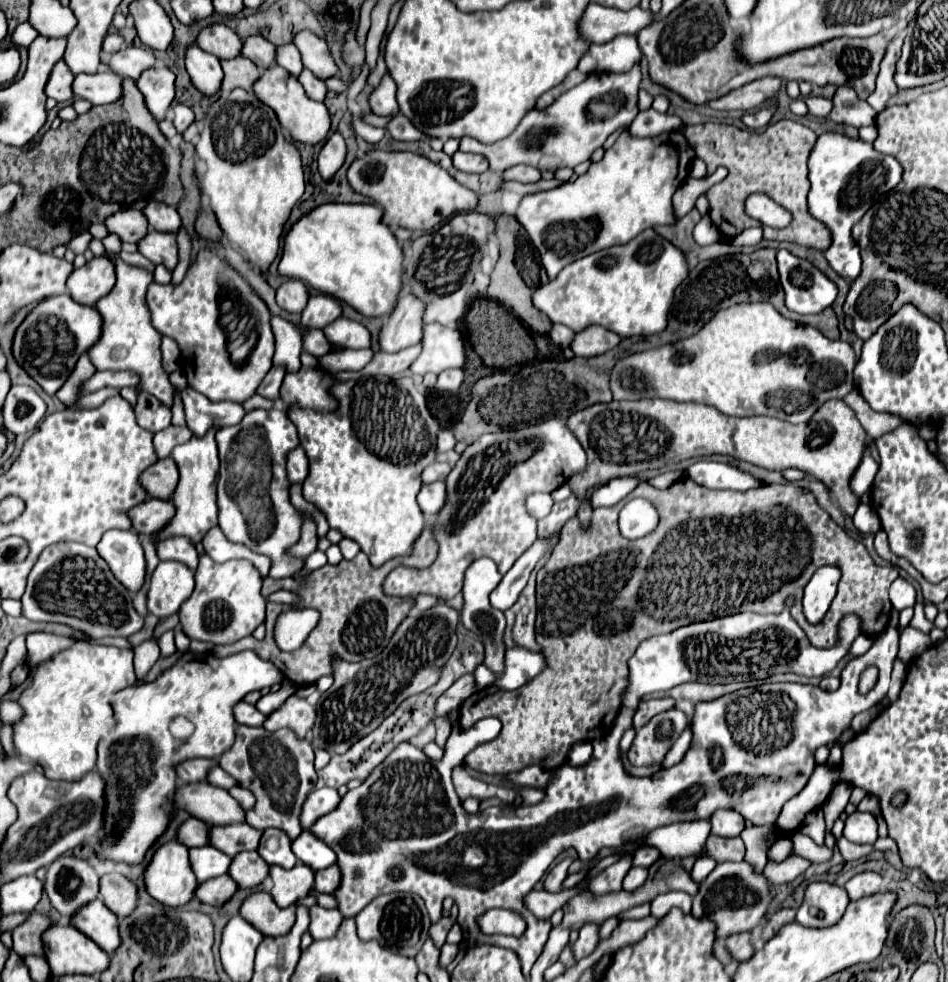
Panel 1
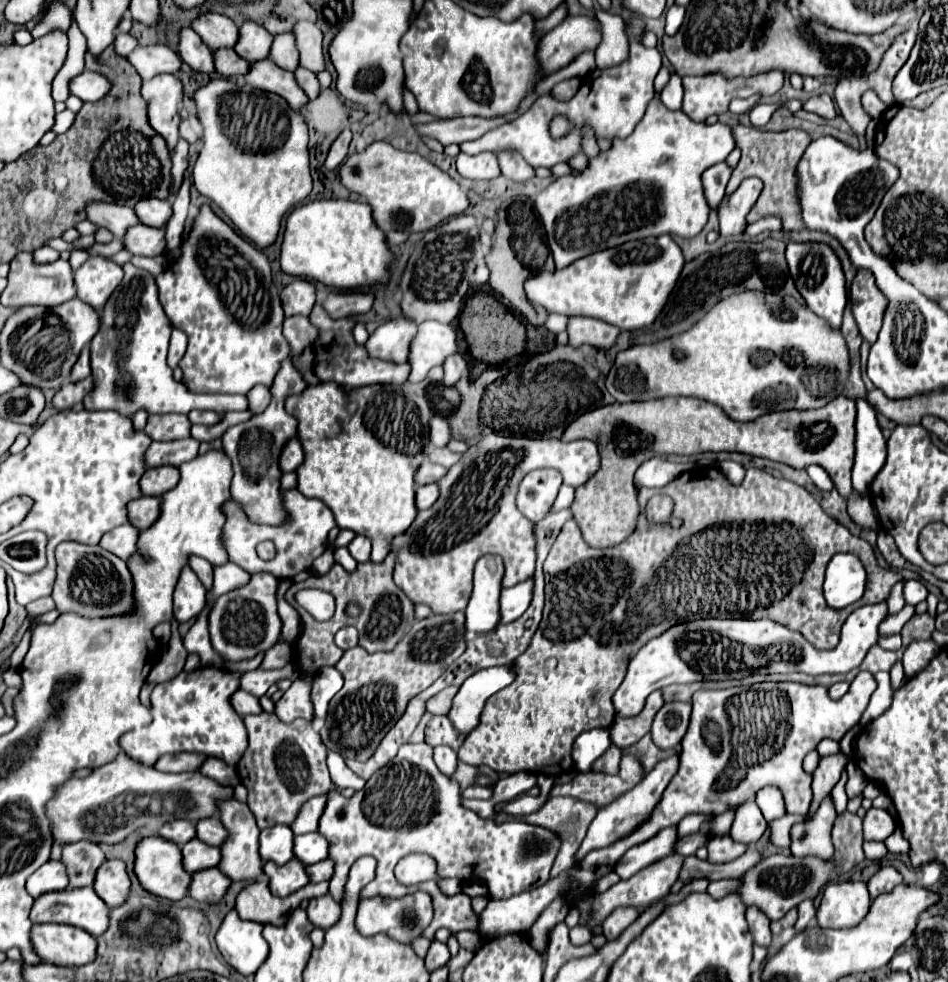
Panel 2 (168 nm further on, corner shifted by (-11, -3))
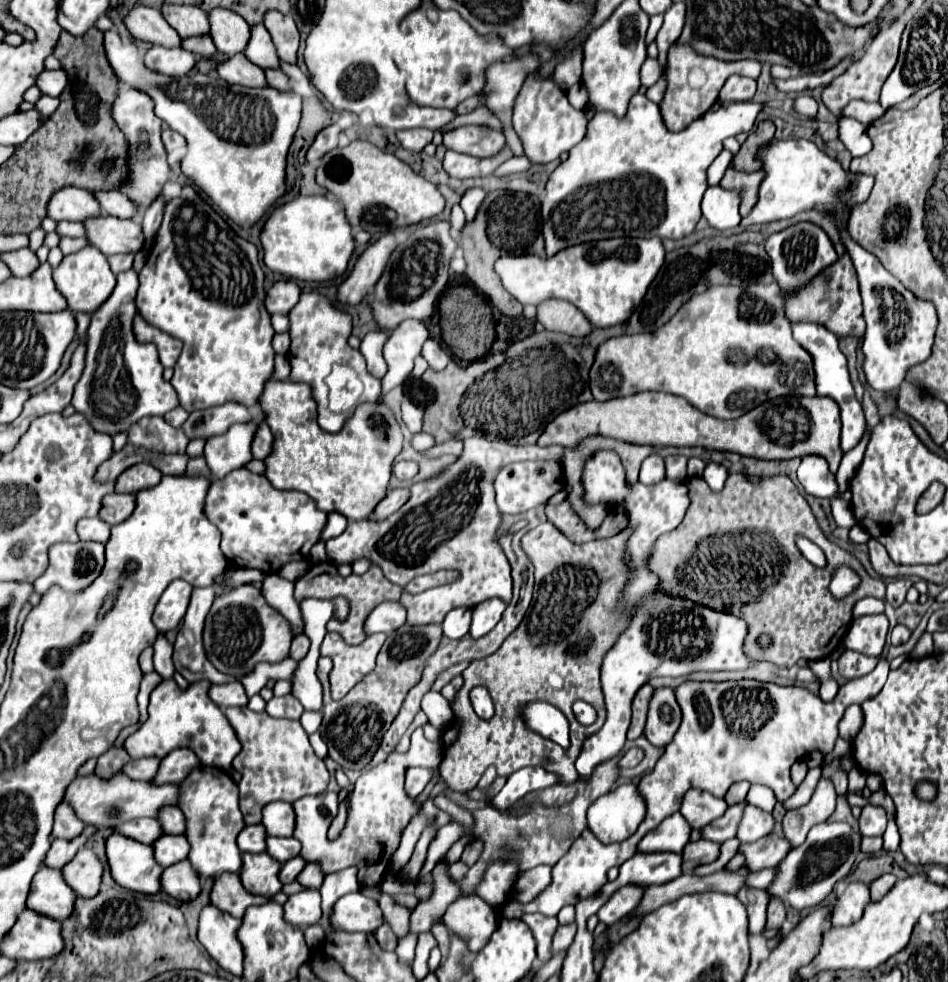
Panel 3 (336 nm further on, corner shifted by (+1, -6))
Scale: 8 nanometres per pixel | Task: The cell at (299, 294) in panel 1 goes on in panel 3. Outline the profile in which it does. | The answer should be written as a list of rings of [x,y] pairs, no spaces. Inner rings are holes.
[[[294,280],[276,282],[266,294],[266,310],[270,314],[288,314],[300,298],[300,286]]]

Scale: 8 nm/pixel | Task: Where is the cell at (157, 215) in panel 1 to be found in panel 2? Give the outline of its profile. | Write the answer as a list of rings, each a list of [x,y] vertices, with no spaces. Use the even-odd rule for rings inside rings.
[[[140,199],[134,205],[134,211],[140,223],[150,227],[164,227],[168,217],[172,215],[172,205],[170,201],[162,201],[162,199]]]

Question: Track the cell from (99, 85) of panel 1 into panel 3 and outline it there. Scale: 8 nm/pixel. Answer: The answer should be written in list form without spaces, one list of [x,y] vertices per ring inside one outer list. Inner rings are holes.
[[[44,70],[36,82],[36,86],[42,90],[42,94],[56,96],[56,98],[66,90],[68,84],[70,84],[70,80],[64,70]]]

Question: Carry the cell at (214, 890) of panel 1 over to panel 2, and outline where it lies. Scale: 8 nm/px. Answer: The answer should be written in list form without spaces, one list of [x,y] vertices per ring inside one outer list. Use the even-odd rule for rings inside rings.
[[[210,867],[206,871],[192,873],[188,895],[200,903],[216,903],[222,899],[230,883],[232,881],[226,875],[222,875],[222,871],[218,871],[216,867]]]

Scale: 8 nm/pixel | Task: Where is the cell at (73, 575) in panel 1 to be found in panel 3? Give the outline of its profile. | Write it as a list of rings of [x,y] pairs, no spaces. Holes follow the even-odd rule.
[[[76,542],[76,544],[54,544],[48,550],[50,564],[46,572],[34,582],[34,592],[38,596],[44,596],[52,586],[60,586],[66,592],[82,592],[86,590],[102,572],[104,568],[104,546],[98,542]]]

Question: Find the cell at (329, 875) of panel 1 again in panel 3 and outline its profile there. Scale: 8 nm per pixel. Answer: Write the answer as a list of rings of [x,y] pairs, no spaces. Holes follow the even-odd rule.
[[[302,856],[292,858],[290,862],[282,864],[282,870],[280,870],[280,880],[282,880],[282,884],[290,884],[290,882],[294,882],[296,876],[304,870],[304,866],[306,866],[306,860],[304,860]]]

